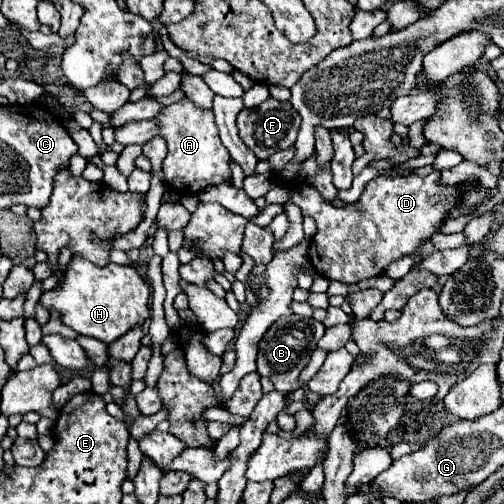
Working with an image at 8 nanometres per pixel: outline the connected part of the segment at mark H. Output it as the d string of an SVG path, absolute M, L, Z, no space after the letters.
M73 254L59 284L53 290L43 292L39 304L43 304L49 312L59 312L61 322L77 334L111 344L123 336L127 328L143 324L143 320L149 318L149 296L151 288L133 266L107 264L99 268L83 256Z

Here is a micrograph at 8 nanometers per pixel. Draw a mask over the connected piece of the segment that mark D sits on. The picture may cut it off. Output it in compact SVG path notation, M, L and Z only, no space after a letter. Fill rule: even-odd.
M431 172L425 178L375 178L365 186L357 202L343 208L331 206L307 184L295 188L291 200L301 206L305 216L313 216L317 222L317 234L309 248L313 268L329 280L357 284L385 272L393 260L411 254L421 242L429 240L439 230L447 208L451 208L451 196L455 196L455 186L439 186L439 172ZM371 256L375 256L375 264L371 264Z

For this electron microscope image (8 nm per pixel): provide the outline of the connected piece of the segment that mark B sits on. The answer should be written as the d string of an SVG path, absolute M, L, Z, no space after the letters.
M283 316L279 318L263 336L263 340L259 342L259 356L257 356L257 372L261 376L271 378L273 386L279 388L279 392L289 392L295 388L303 388L297 380L299 380L299 372L307 366L313 350L317 348L319 338L323 336L325 326L323 322L315 320L315 318L305 318L305 316Z

